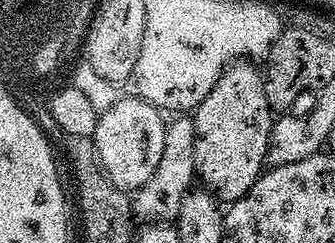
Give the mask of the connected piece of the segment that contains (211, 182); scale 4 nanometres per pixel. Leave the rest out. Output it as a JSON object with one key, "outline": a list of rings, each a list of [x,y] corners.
{"outline":[[[253,63],[231,64],[218,79],[216,86],[212,86],[208,98],[204,98],[204,102],[200,102],[192,112],[196,126],[196,176],[222,202],[233,202],[248,194],[248,190],[252,190],[252,186],[267,167],[266,151],[276,116],[266,97],[263,73],[259,69],[257,72],[250,64]]]}

